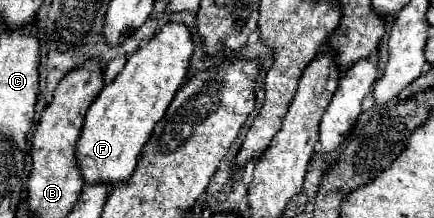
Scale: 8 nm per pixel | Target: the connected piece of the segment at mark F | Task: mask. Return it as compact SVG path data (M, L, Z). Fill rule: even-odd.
M170 21L128 57L112 83L104 85L86 113L82 137L76 147L78 167L88 185L96 181L112 185L128 181L154 125L164 117L170 101L184 83L192 53L194 41L190 29L184 23Z

